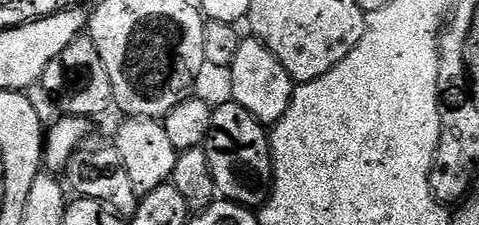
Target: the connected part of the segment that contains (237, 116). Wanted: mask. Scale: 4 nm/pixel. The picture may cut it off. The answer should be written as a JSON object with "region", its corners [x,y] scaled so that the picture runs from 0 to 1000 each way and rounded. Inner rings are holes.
{"region":[[[470,449],[445,476],[443,551],[426,636],[434,729],[443,747],[447,836],[466,884],[543,924],[562,880],[572,800],[572,707],[564,698],[559,578],[501,458]]]}

